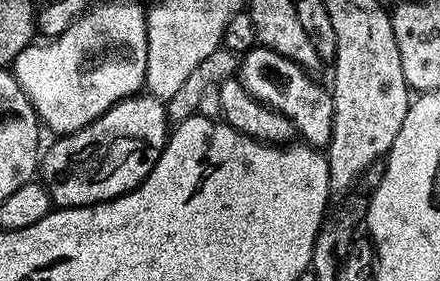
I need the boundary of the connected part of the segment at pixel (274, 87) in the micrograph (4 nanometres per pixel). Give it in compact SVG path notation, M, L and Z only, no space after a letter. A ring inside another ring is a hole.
M257 47L239 58L238 80L263 105L276 109L296 122L296 132L313 147L327 146L332 138L332 94L316 85L309 70L298 63L278 55L278 51ZM304 136L304 137L303 137Z

